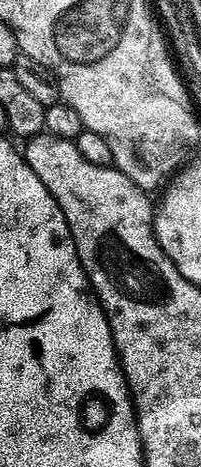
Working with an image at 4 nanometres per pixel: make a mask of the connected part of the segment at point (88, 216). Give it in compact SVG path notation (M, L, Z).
M40 132L26 139L24 146L27 147L22 147L23 159L33 168L41 184L45 184L53 200L57 200L88 276L105 256L107 262L99 269L100 276L115 278L117 288L128 297L151 296L147 278L169 278L175 282L177 268L155 239L153 202L147 199L150 198L148 191L111 166L89 164L70 138Z

